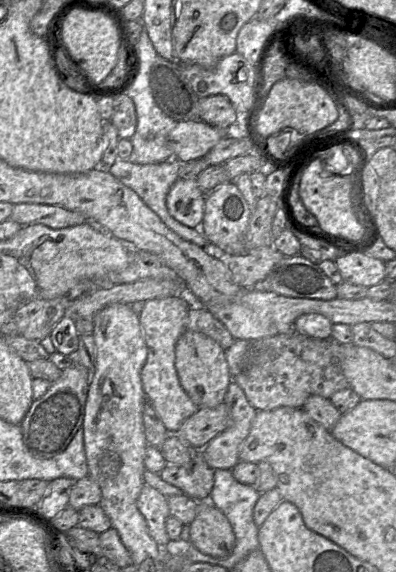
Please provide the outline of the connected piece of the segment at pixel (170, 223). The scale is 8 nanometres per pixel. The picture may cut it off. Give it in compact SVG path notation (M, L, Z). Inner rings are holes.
M118 159L108 171L121 183L132 189L142 199L142 201L161 219L161 221L181 238L204 248L213 251L212 246L200 229L190 228L174 219L168 212L166 197L174 183L179 179L178 173L180 162L171 159L159 164L135 164L128 160Z

